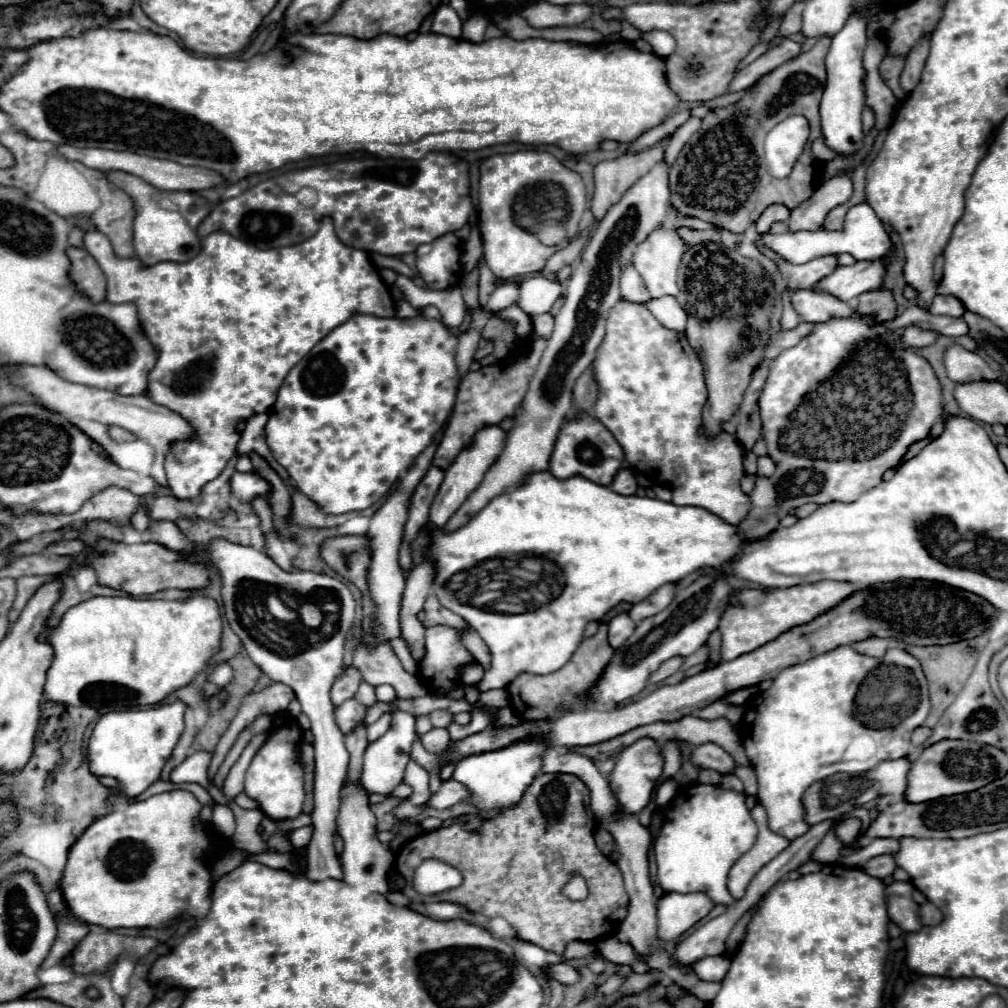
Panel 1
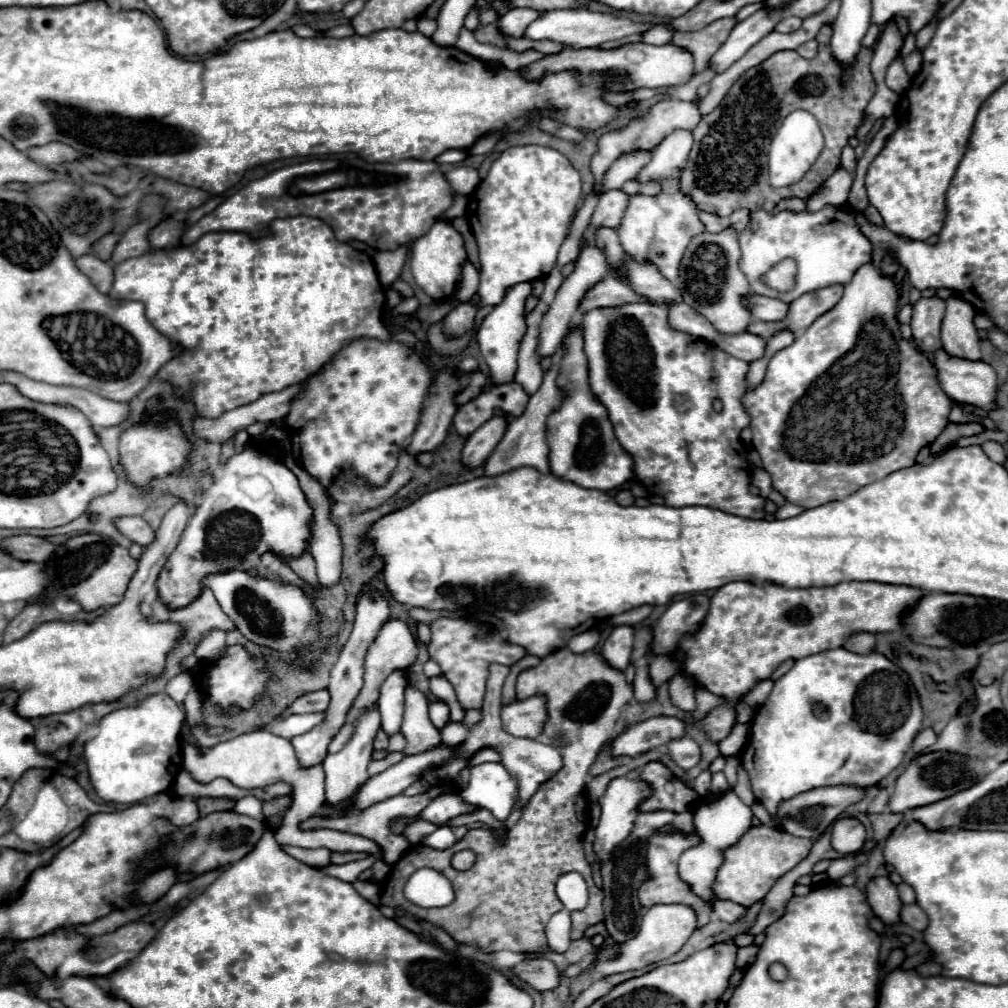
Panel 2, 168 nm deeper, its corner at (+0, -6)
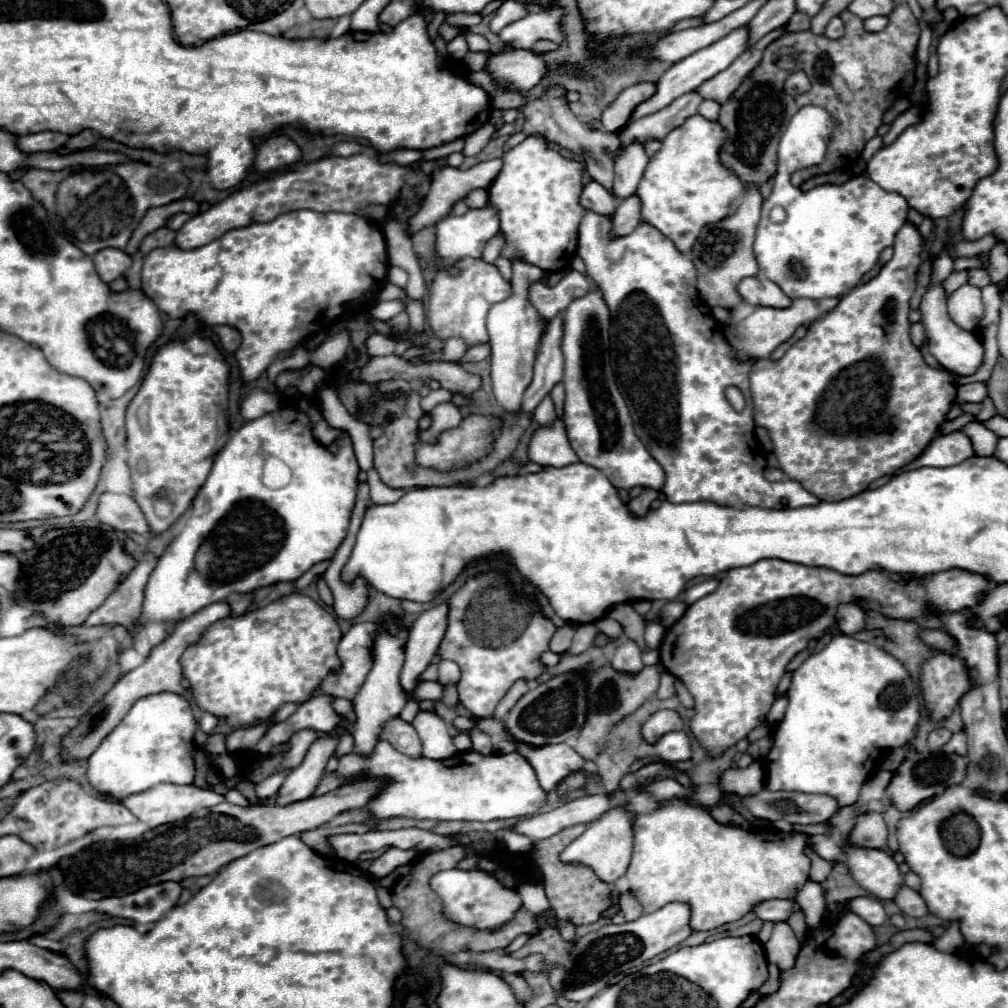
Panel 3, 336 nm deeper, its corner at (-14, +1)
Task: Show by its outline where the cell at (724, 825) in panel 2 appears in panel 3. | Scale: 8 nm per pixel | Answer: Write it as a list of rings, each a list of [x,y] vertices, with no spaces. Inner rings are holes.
[[[767,900],[755,906],[753,912],[767,922],[787,922],[789,916],[797,910],[801,910],[801,906],[795,900]]]

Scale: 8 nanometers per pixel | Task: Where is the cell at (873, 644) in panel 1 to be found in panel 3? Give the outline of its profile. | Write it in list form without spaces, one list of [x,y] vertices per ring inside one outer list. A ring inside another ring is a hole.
[[[843,602],[837,606],[835,620],[843,634],[855,634],[855,630],[863,626],[863,610],[853,602]]]

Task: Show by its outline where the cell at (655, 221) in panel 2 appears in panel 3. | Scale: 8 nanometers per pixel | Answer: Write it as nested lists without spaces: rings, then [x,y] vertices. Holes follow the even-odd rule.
[[[701,114],[689,116],[685,124],[673,128],[661,142],[659,152],[649,158],[645,174],[639,182],[637,194],[643,202],[643,222],[651,222],[667,238],[689,252],[699,230],[705,224],[719,222],[727,216],[731,200],[743,190],[745,182],[721,162],[721,148],[729,134],[717,120],[707,120]]]

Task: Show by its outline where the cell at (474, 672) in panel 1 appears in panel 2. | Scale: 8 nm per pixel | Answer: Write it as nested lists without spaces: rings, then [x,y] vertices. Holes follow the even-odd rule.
[[[437,619],[431,623],[431,641],[429,641],[429,657],[435,659],[443,671],[443,675],[453,685],[459,703],[463,709],[479,709],[483,705],[485,681],[487,681],[487,667],[489,663],[513,665],[525,651],[517,645],[507,645],[499,635],[485,635],[477,623],[469,623],[463,619]]]

